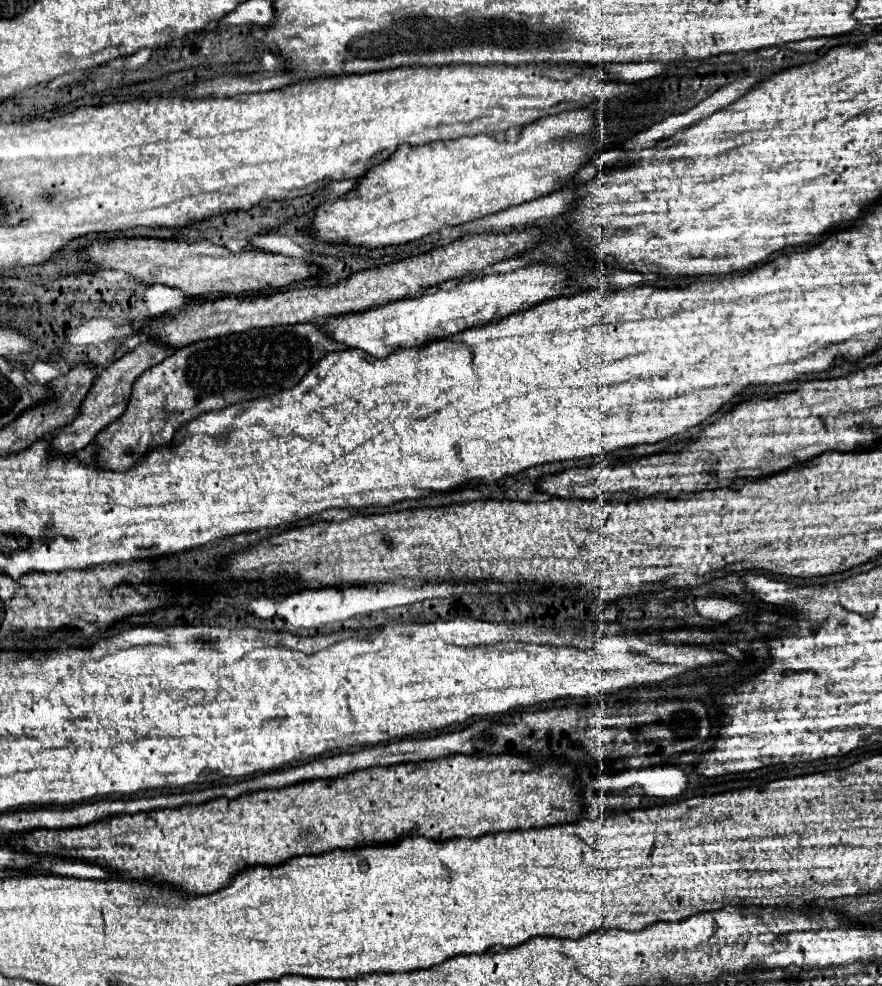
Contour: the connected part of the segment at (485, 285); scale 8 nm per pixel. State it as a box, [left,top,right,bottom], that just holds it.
[322,265,566,357]

